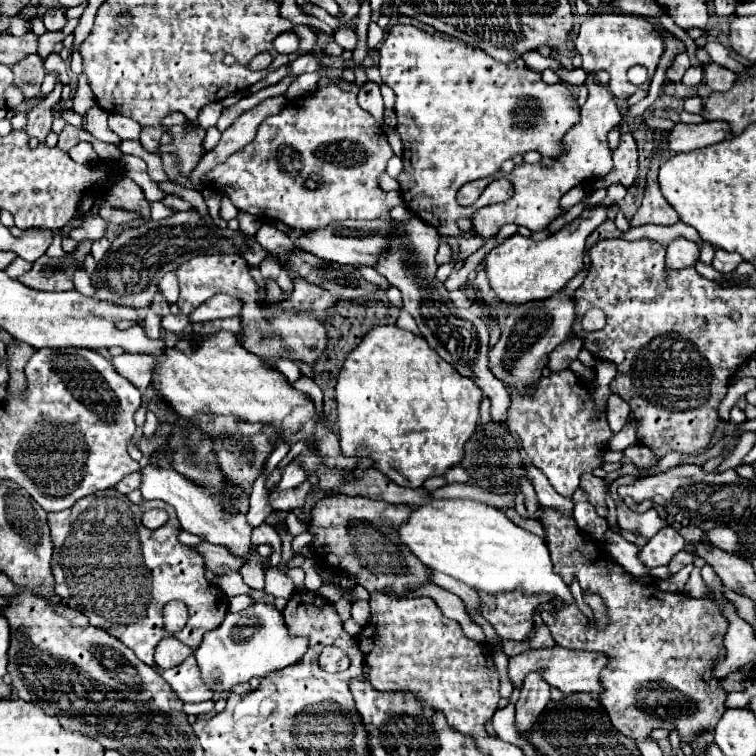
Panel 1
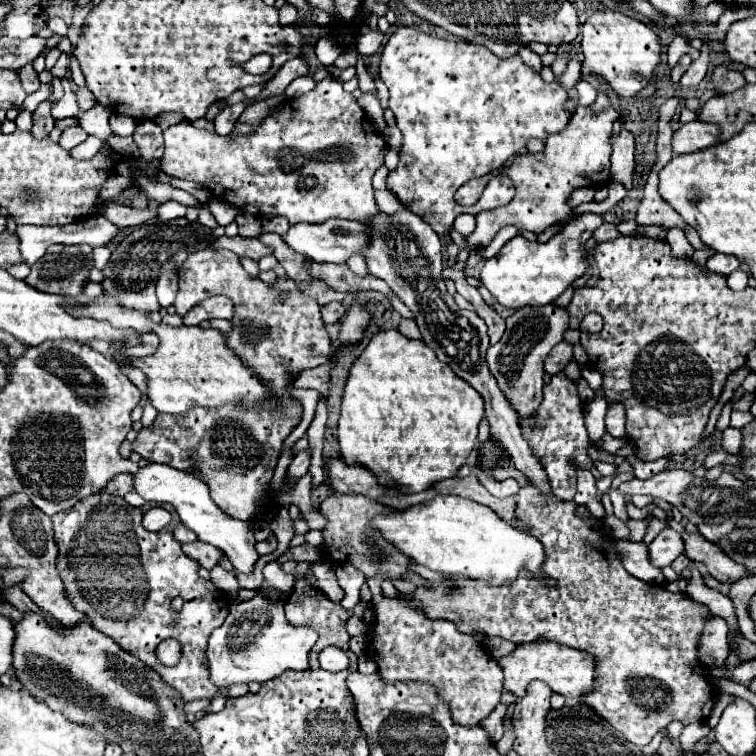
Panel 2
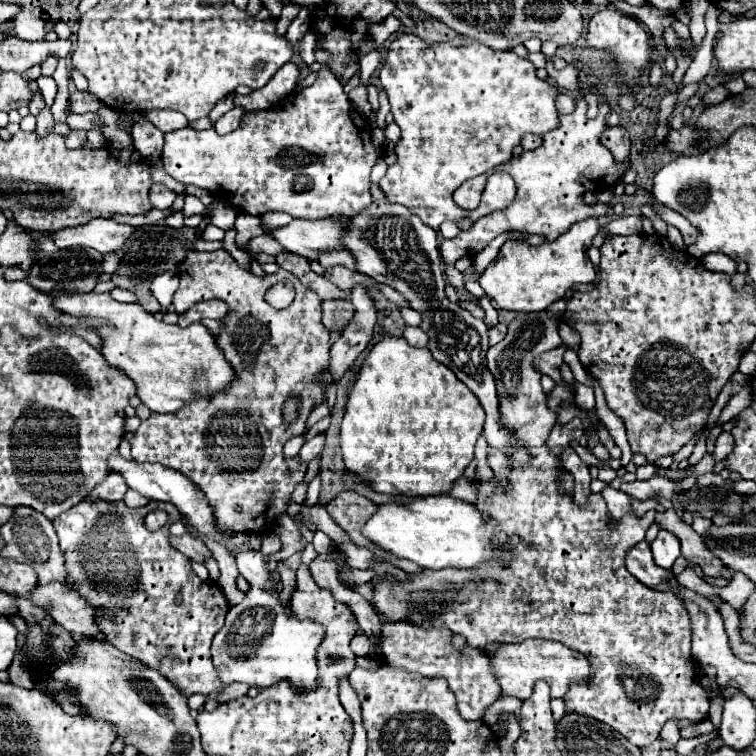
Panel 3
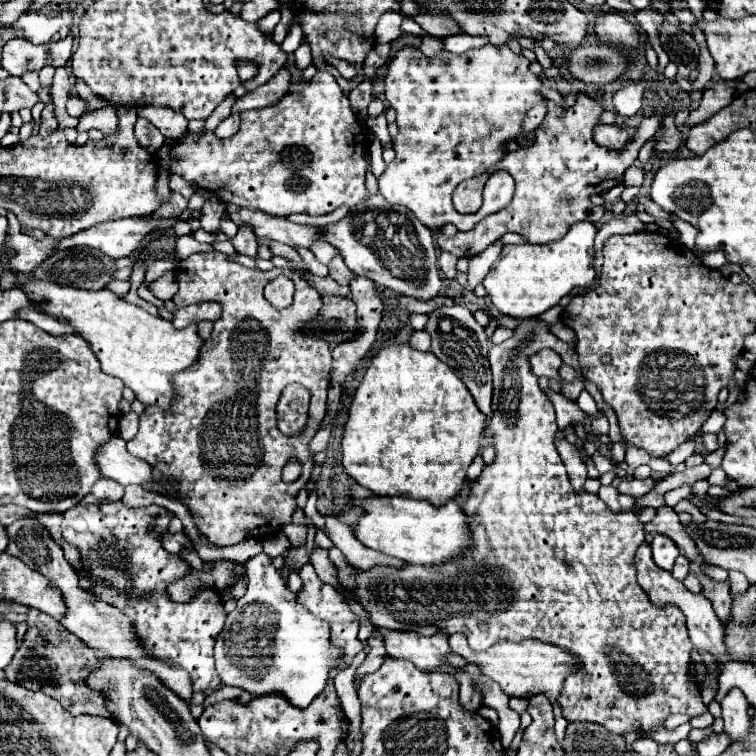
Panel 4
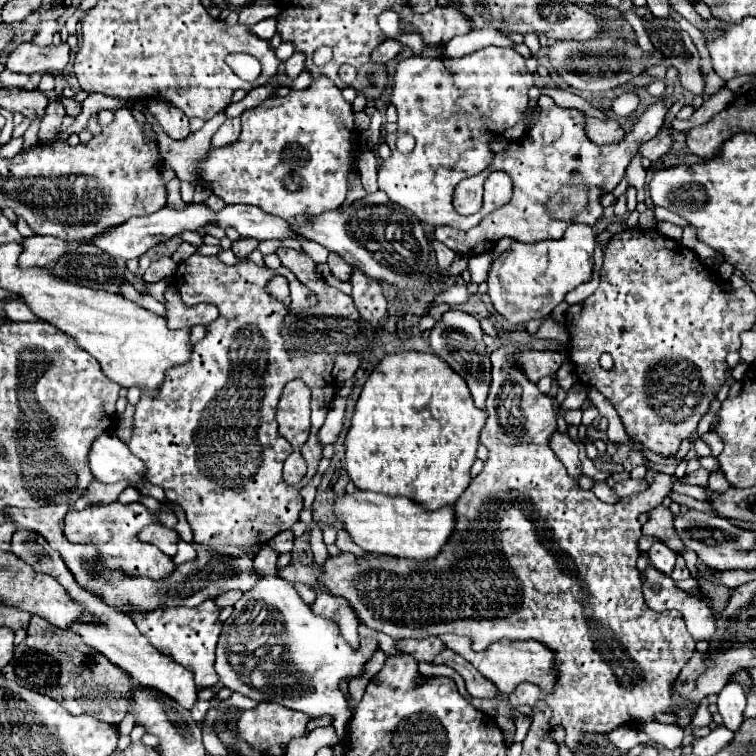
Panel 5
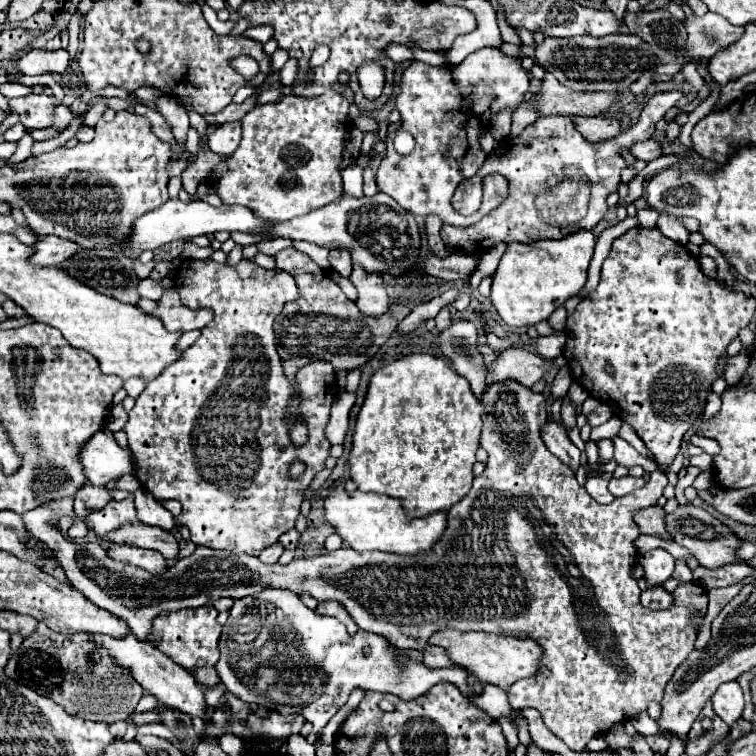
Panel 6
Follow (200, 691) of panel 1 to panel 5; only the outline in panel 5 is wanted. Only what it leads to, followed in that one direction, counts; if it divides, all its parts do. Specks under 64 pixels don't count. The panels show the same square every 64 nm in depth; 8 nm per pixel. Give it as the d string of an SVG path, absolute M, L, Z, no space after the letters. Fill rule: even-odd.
M102 504L102 506L88 506L86 510L78 512L70 508L68 516L64 518L64 536L70 542L76 544L92 544L96 550L100 550L100 560L108 564L108 568L122 568L126 576L144 576L150 580L164 580L168 578L176 564L172 562L170 556L160 552L154 544L142 542L138 538L138 532L148 526L156 524L158 518L146 506L142 504ZM208 598L194 608L162 606L152 612L128 612L128 614L132 616L140 632L148 636L150 644L158 652L164 652L164 656L172 656L172 660L184 664L194 674L194 682L200 690L214 688L218 684L218 676L214 672L214 648L222 630L222 622L218 620L220 608L216 606L214 598Z

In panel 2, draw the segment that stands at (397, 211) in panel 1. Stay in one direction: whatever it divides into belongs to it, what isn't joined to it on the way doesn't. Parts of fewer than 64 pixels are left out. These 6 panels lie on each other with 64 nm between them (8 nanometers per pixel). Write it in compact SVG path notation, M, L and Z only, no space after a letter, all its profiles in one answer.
M376 190L375 198L380 210L388 214L394 214L403 207L390 191Z

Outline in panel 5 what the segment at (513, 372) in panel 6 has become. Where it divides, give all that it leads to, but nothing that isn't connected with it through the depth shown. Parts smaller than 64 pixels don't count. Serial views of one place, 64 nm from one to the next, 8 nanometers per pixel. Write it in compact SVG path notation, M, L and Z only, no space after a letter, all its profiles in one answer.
M528 350L518 358L518 364L532 382L538 382L544 376L554 376L562 362L564 358L552 350Z

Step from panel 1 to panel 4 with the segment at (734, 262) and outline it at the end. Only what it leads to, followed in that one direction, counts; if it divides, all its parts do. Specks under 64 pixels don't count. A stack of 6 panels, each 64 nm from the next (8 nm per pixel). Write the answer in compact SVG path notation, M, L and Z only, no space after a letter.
M710 252L704 254L704 266L710 270L720 270L726 264L726 256L722 252Z

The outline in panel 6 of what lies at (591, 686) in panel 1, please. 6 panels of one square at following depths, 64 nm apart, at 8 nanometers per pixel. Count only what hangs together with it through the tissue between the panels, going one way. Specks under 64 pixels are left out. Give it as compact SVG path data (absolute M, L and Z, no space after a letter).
M450 628L432 634L430 644L446 648L450 658L456 664L474 672L482 682L494 684L502 690L508 690L520 678L536 676L540 672L540 660L544 656L540 644L536 644L530 638L512 638L512 636L498 636L498 634L484 634L484 632L460 632Z

